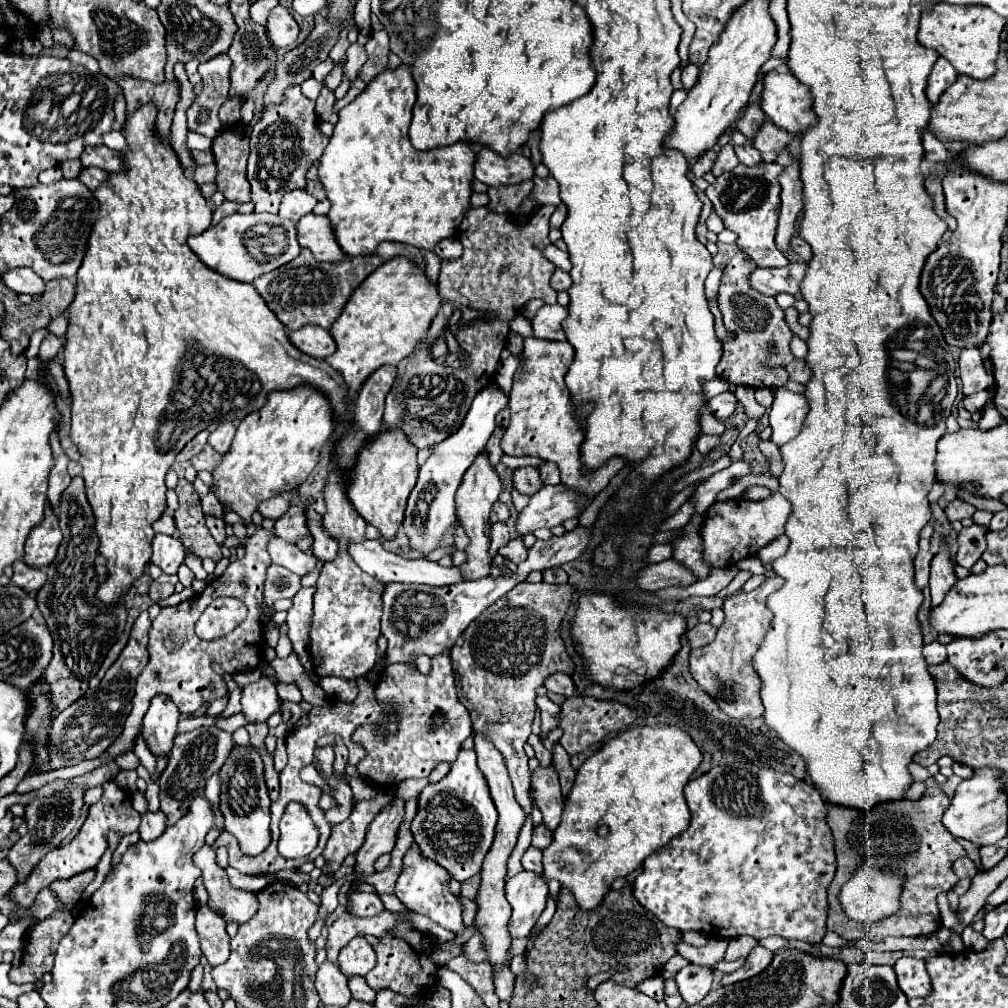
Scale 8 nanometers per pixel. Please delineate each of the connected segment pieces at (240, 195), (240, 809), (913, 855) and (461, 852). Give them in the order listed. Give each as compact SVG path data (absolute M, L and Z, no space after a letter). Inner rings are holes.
M238 122L230 128L222 128L212 140L212 152L218 166L216 186L226 200L248 202L250 184L246 180L248 160L248 124Z
M236 746L230 752L228 760L220 770L222 792L220 792L220 812L224 816L224 832L232 834L238 844L240 852L246 856L260 854L270 842L270 798L264 784L264 770L262 758L256 748L244 750Z
M928 790L924 798L918 802L886 802L876 806L870 814L842 806L828 806L828 826L832 828L836 840L838 858L838 870L828 886L828 930L840 934L844 940L850 942L858 942L864 938L882 940L886 936L930 936L940 930L942 922L936 906L936 896L954 888L958 878L952 870L952 864L954 860L966 856L966 850L958 844L956 838L950 836L950 832L942 824L942 814L948 806L950 798L942 790ZM862 860L870 860L878 866L888 866L906 872L904 896L900 896L900 914L896 914L896 918L878 922L876 926L848 922L848 918L844 918L844 912L836 902L840 886L850 878L854 866L860 866Z
M460 750L448 776L422 790L418 814L410 830L426 858L444 866L458 882L464 882L480 872L480 860L488 854L494 840L494 826L496 808L492 806L484 776L476 766L476 754L474 750Z

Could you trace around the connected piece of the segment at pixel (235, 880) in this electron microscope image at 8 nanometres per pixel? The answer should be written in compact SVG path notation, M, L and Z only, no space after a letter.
M230 866L226 868L226 872L232 886L250 892L258 892L275 880L275 875L262 877L248 876Z

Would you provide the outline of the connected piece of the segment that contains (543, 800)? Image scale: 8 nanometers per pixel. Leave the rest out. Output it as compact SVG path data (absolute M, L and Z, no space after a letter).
M540 766L532 772L532 802L540 808L543 814L543 823L554 831L560 823L564 800L560 794L560 782L556 768Z

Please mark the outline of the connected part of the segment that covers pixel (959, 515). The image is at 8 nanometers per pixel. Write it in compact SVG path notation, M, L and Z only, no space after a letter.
M956 498L954 502L950 502L950 504L946 506L944 512L946 512L948 520L964 520L964 518L970 518L970 516L976 512L976 508L974 508L972 504Z

